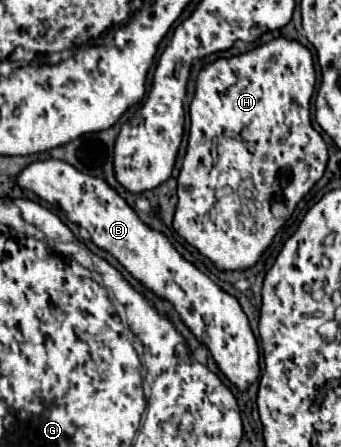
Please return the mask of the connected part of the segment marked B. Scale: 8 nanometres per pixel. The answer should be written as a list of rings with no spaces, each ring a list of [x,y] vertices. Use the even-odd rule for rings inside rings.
[[[47,159],[25,167],[19,173],[17,183],[25,189],[31,189],[51,205],[57,203],[69,221],[89,231],[97,247],[111,253],[135,279],[139,279],[153,293],[171,301],[183,323],[203,345],[207,345],[219,369],[237,389],[245,391],[259,377],[259,345],[239,301],[223,291],[217,283],[213,283],[193,263],[183,259],[183,255],[161,231],[155,231],[143,223],[127,205],[127,201],[113,187],[109,187],[105,179],[81,173],[65,161]]]

